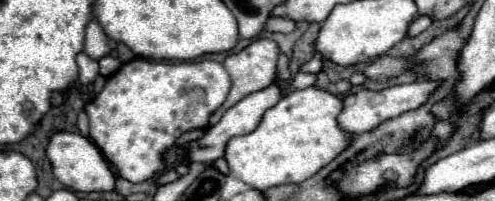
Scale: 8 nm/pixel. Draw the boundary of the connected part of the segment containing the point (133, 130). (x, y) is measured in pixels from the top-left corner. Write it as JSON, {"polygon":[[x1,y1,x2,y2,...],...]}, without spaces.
{"polygon":[[136,57,110,75,104,89,86,103,90,139,124,179,142,183,166,169,164,151,182,133,208,127,210,115,224,103,228,87,228,73,212,59,168,63]]}

